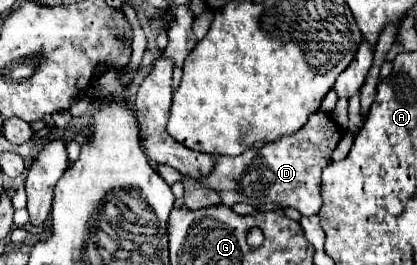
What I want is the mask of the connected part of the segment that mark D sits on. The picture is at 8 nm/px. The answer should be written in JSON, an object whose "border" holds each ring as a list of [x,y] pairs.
{"border":[[[316,112],[310,116],[306,126],[292,136],[282,136],[268,144],[268,160],[264,160],[262,150],[250,148],[240,156],[214,156],[216,166],[210,176],[202,178],[200,184],[210,186],[220,192],[222,204],[232,206],[236,202],[244,204],[278,204],[280,208],[294,208],[302,216],[312,216],[320,212],[320,172],[328,166],[334,148],[344,136],[342,128],[328,116],[328,112]]]}

